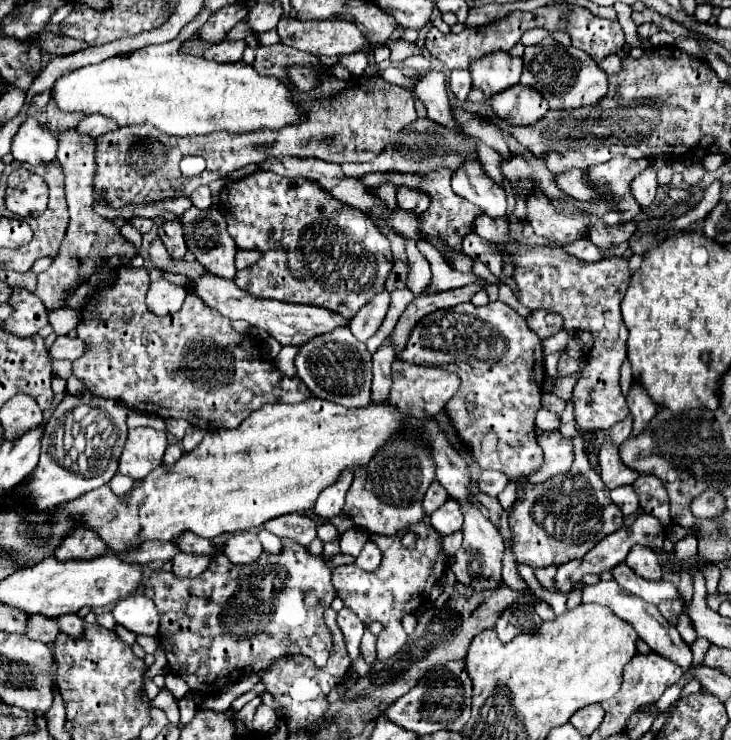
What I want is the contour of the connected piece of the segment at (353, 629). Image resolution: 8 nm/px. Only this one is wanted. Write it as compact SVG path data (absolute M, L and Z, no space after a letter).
M342 608L338 612L338 626L340 626L342 634L344 634L346 648L348 648L348 654L352 658L352 668L358 670L358 672L364 672L366 670L366 662L360 658L358 646L360 646L360 640L362 640L362 634L364 634L364 628L366 626L348 608Z

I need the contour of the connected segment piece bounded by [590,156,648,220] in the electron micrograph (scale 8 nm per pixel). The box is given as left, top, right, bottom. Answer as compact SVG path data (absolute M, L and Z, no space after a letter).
M614 156L612 160L590 168L590 182L596 182L600 190L608 190L608 194L616 194L612 202L618 204L620 214L626 220L640 212L638 202L630 194L630 182L648 166L646 158L630 158L630 156Z

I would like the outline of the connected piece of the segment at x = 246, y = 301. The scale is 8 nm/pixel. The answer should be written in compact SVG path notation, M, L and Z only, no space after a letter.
M204 272L198 278L188 278L188 288L198 298L202 298L204 304L210 306L212 310L218 310L222 316L226 316L230 320L246 320L248 324L266 330L270 336L274 336L284 346L286 344L290 344L290 346L304 346L312 338L322 336L322 334L330 332L330 330L336 330L342 324L346 326L350 322L348 318L344 318L344 322L342 322L342 314L332 312L332 310L322 308L322 306L284 304L284 302L276 302L276 300L252 298L250 294L244 294L244 290L240 290L232 280L224 280L220 276L210 274L210 272Z

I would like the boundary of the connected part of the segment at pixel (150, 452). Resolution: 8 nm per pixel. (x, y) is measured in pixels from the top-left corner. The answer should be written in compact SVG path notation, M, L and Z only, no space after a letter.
M154 428L130 430L124 452L120 456L120 474L126 474L134 480L142 480L156 466L160 466L166 446L166 432L158 432Z

